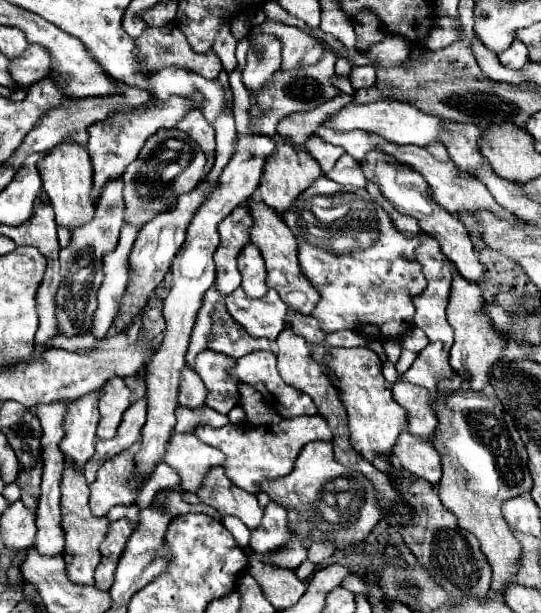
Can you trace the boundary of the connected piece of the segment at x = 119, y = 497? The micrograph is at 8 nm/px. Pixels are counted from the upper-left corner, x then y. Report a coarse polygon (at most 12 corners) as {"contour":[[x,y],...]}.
{"contour":[[135,443],[100,467],[90,509],[104,517],[114,505],[136,503]]}

